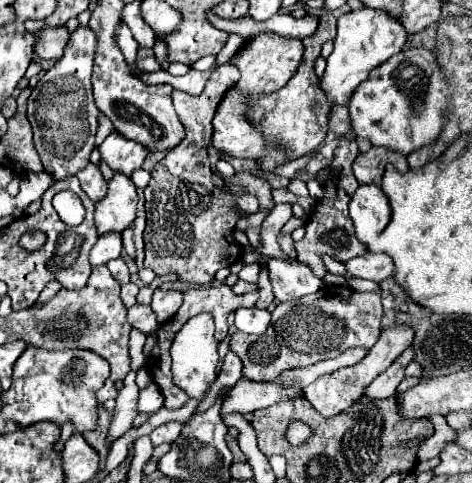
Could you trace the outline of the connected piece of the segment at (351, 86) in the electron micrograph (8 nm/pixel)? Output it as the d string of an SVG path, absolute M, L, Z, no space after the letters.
M363 6L359 10L351 10L341 18L337 18L335 48L327 58L327 70L325 76L321 78L321 88L327 92L333 106L347 102L353 90L371 74L371 70L387 62L391 56L399 54L405 42L407 42L407 30L401 26L397 18L389 16L383 10Z

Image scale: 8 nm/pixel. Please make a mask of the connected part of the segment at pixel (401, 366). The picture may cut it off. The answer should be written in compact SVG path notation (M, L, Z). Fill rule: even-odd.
M409 346L383 374L379 374L371 382L371 386L367 386L367 390L365 390L367 396L371 396L371 398L389 398L389 396L395 396L397 394L395 388L405 378L405 368L413 360L413 356L415 356L415 352Z

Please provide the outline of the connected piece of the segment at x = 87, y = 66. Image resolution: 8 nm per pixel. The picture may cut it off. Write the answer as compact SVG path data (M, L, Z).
M77 28L71 32L63 56L47 74L37 82L29 96L27 116L33 126L33 142L41 156L43 170L51 172L57 180L77 174L87 166L95 146L97 106L91 90L91 70L97 50L97 38L91 28Z

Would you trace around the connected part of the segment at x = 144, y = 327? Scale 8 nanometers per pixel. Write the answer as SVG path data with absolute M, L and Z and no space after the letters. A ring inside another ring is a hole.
M139 304L131 306L127 312L127 320L133 328L139 328L145 334L149 334L157 326L157 316L151 310L151 306L139 306Z

